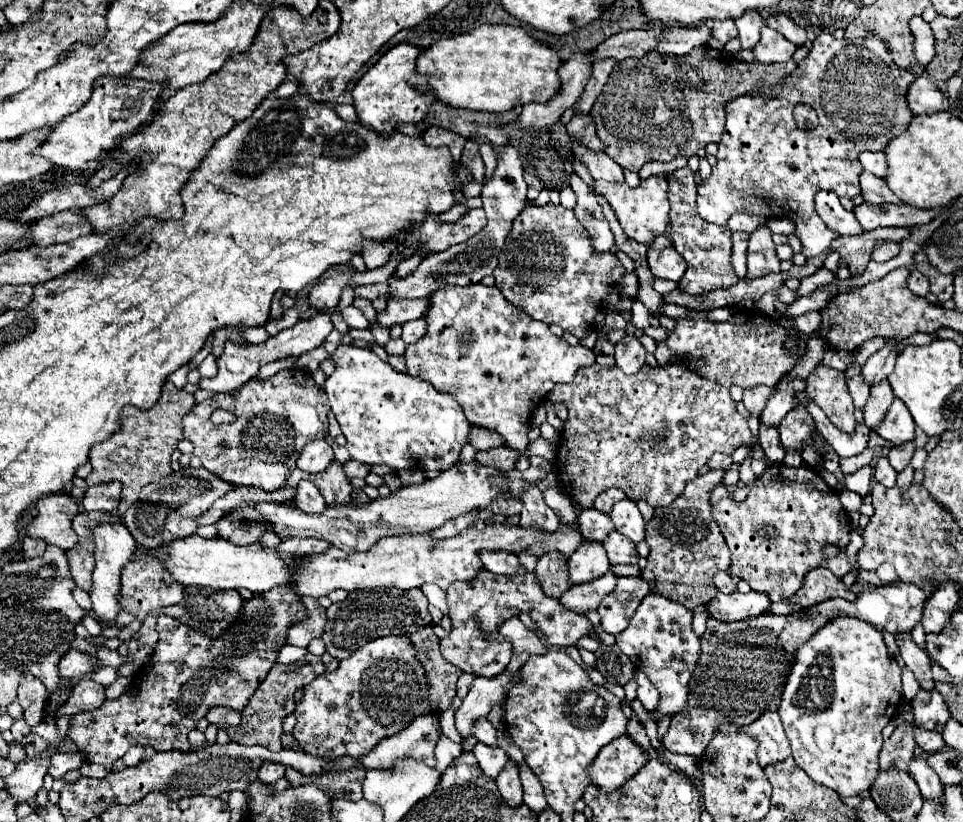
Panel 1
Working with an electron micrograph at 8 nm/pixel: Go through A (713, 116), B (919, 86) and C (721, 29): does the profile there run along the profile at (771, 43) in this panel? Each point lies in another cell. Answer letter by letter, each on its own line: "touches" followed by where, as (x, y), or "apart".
A: touches (771, 63)
B: apart
C: apart

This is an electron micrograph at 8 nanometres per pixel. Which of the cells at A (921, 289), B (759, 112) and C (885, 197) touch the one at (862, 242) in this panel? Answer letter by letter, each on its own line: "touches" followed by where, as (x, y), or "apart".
A: apart
B: touches (832, 240)
C: apart

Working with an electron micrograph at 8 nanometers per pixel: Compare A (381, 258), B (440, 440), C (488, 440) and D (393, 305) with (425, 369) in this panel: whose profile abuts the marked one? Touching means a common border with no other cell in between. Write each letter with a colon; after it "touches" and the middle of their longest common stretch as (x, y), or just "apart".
A: apart
B: touches (444, 392)
C: touches (494, 431)
D: touches (427, 306)

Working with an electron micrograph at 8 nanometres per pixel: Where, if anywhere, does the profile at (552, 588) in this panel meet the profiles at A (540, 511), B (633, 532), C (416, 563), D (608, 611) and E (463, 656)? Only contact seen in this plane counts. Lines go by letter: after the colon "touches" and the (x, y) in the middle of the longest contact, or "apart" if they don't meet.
A: apart
B: apart
C: touches (554, 551)
D: apart
E: touches (542, 588)

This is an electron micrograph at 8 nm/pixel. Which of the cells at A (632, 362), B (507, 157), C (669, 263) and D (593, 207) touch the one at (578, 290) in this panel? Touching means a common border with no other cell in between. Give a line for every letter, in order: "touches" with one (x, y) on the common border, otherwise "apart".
A: apart
B: touches (507, 237)
C: apart
D: touches (588, 233)

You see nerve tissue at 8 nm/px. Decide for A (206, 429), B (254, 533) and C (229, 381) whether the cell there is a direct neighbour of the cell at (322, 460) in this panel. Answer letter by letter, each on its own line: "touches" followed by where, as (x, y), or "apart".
A: touches (302, 448)
B: apart
C: apart

